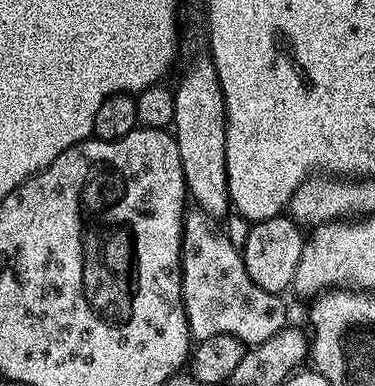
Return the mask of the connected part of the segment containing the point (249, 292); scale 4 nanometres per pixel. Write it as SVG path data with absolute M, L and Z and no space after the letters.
M191 211L183 218L181 294L192 337L200 341L213 338L213 334L233 334L244 345L254 346L288 327L284 297L278 292L261 290L249 278L249 270L245 270L242 251L234 248L220 229L215 229L216 221L204 212Z

